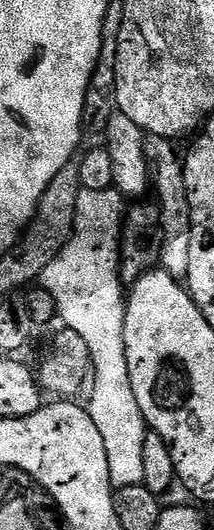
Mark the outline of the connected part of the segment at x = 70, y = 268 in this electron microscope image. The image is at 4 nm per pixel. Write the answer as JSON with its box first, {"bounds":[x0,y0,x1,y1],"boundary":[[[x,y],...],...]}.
{"bounds":[41,188,149,488],"boundary":[[[114,188],[109,190],[80,189],[79,199],[75,201],[75,225],[71,231],[71,236],[67,239],[67,244],[61,253],[49,264],[49,268],[45,268],[41,279],[41,286],[52,294],[53,300],[56,302],[58,317],[60,319],[67,318],[67,321],[65,321],[66,328],[77,332],[85,340],[87,347],[89,347],[91,373],[93,375],[89,382],[89,391],[91,390],[89,409],[93,424],[97,424],[97,432],[101,432],[101,440],[105,440],[105,456],[109,460],[109,476],[111,477],[111,485],[115,488],[120,486],[137,486],[142,483],[145,464],[141,464],[141,448],[145,442],[145,436],[149,432],[147,424],[143,421],[141,408],[137,404],[137,396],[133,396],[133,380],[129,380],[129,360],[125,360],[125,316],[127,315],[127,303],[125,301],[125,283],[119,277],[119,263],[121,261],[121,210],[119,214],[119,205],[124,202],[124,196]]]}

